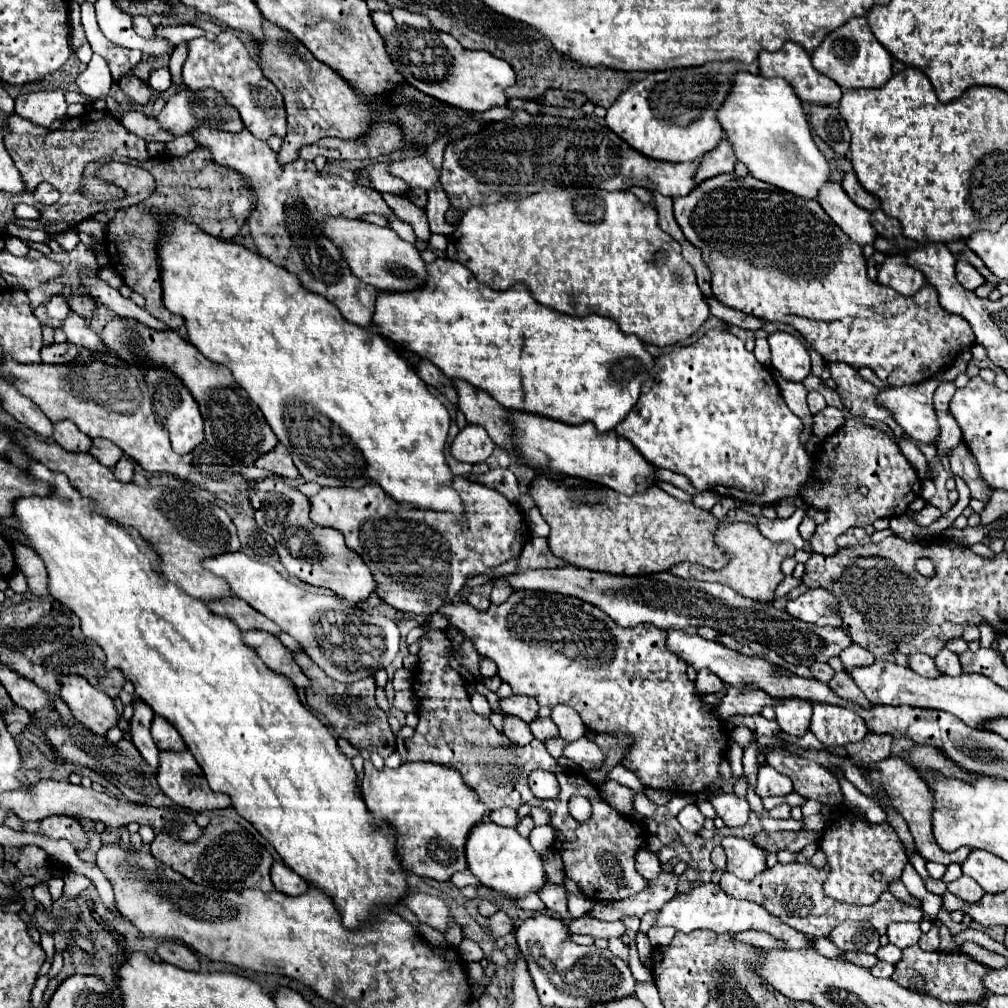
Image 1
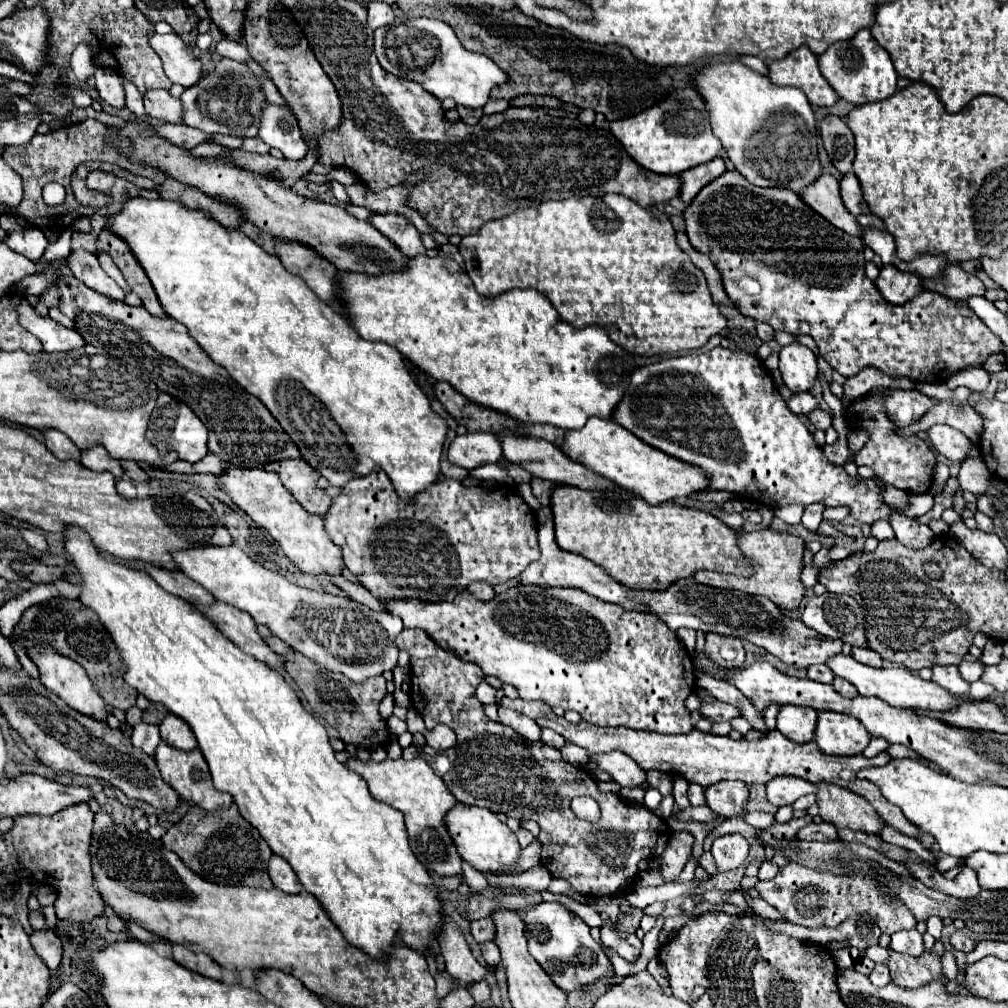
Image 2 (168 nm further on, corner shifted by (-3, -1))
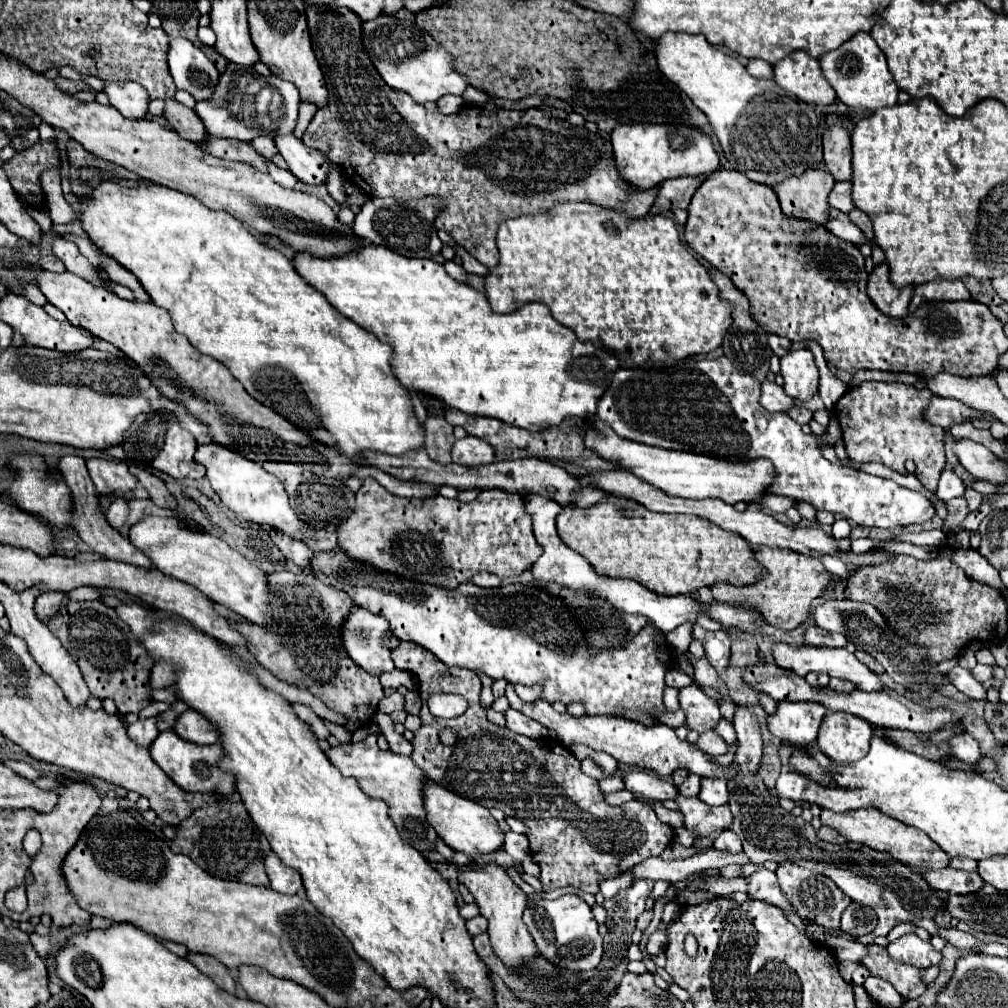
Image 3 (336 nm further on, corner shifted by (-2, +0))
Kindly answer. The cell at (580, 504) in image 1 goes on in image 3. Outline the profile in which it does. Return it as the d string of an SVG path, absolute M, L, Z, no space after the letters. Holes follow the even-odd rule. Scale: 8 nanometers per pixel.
M606 497L602 503L576 509L564 507L558 515L560 539L580 553L598 575L632 579L660 595L696 593L716 583L752 585L764 575L754 559L754 549L732 531L698 519L696 515L654 513L624 497Z

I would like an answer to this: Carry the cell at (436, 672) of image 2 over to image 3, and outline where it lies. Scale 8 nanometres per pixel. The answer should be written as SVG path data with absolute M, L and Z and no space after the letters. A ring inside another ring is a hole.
M400 641L398 651L392 651L392 661L394 661L396 669L406 669L406 671L414 673L420 681L418 691L422 697L422 711L420 711L422 727L414 733L414 739L412 739L412 745L414 745L412 761L434 783L448 787L450 791L454 791L466 799L478 801L480 805L484 805L488 809L496 807L502 811L510 811L510 815L520 819L528 827L526 835L530 839L530 853L532 853L534 861L540 865L538 879L540 879L544 891L572 885L572 887L578 887L582 891L596 895L600 891L600 887L596 883L596 879L600 875L608 877L608 879L616 877L618 873L646 861L648 857L658 857L672 843L674 829L670 825L662 823L650 805L646 805L642 801L628 801L620 807L608 805L598 787L598 781L588 777L586 773L582 773L580 761L562 743L558 743L558 739L552 739L552 737L530 739L530 737L512 733L506 727L494 727L492 723L488 723L486 711L480 707L482 683L474 671L464 669L464 667L448 667L442 661L438 661L428 649L416 645L416 643L408 643L408 641ZM432 693L458 693L458 695L466 697L470 705L468 705L466 713L460 717L440 719L440 717L434 717L426 707L426 699ZM446 727L458 731L458 741L452 747L442 745L438 739L438 733Z

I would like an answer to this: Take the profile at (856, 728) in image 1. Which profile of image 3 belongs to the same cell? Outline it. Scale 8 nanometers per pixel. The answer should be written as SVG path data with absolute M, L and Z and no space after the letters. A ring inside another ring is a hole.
M834 711L824 717L816 745L836 763L854 763L870 749L872 725L856 715Z

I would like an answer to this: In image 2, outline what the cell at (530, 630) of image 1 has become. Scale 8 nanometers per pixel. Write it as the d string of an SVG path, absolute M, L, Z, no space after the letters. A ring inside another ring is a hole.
M513 586L503 594L495 594L495 598L489 602L481 602L473 598L467 590L455 596L453 602L443 602L443 604L423 604L419 600L395 600L395 604L387 604L387 610L399 616L405 628L423 628L433 640L439 640L443 648L451 648L453 652L463 656L463 660L477 664L485 674L495 676L501 682L515 686L519 692L519 698L523 700L541 700L549 706L561 706L563 710L577 710L585 722L595 724L595 726L627 726L633 730L649 730L649 732L663 732L663 734L687 734L693 730L685 700L695 690L695 666L691 664L691 656L679 642L677 634L671 632L657 616L651 616L649 612L625 610L617 604L603 602L595 596L589 596L587 592L579 588L545 588L545 586Z

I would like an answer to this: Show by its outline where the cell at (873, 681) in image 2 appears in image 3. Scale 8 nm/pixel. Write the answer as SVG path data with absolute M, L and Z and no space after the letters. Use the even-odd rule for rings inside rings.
M774 643L772 645L772 655L778 667L792 671L798 677L806 677L808 673L826 673L830 677L838 677L838 679L846 679L852 681L858 689L862 691L882 691L884 683L880 681L880 677L876 673L872 673L866 665L862 665L852 653L848 653L846 649L830 649L830 647L812 647L812 645L788 645L788 643Z

